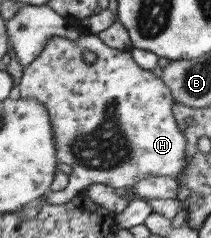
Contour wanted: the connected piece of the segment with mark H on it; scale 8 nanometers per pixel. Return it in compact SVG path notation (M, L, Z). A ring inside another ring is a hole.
M82 35L77 40L70 40L64 37L50 37L44 51L33 59L31 63L24 68L22 79L18 83L20 89L20 97L34 98L46 106L48 114L50 114L50 122L54 128L54 144L56 144L56 158L61 163L67 163L72 166L72 173L69 176L69 183L63 190L57 192L50 191L46 195L46 203L50 205L62 205L66 201L70 201L79 192L86 190L88 186L94 183L103 183L113 187L116 191L123 192L129 188L131 191L132 185L136 185L142 179L148 177L170 177L176 180L178 173L182 173L186 169L186 135L182 132L182 128L176 124L176 118L172 114L172 105L175 99L172 97L170 88L162 81L162 78L157 77L152 70L143 69L138 66L132 58L131 49L118 50L108 45L105 45L98 35ZM89 50L96 55L96 60L93 63L86 64L84 60L84 52Z

